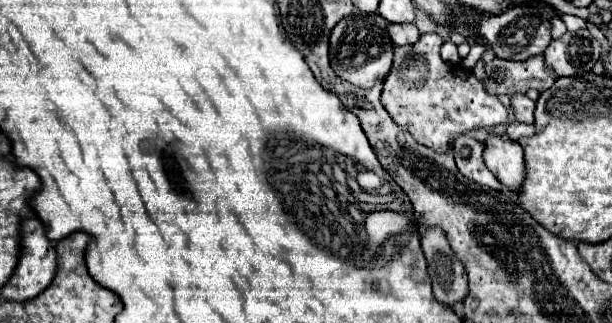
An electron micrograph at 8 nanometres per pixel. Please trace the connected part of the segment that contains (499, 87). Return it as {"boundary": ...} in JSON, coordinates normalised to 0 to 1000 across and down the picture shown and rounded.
{"boundary":[[[887,170],[868,176],[855,195],[809,176],[802,195],[792,201],[789,269],[802,294],[858,288],[868,269],[877,282],[891,282],[904,257],[907,238],[900,238],[900,220],[887,201]]]}

